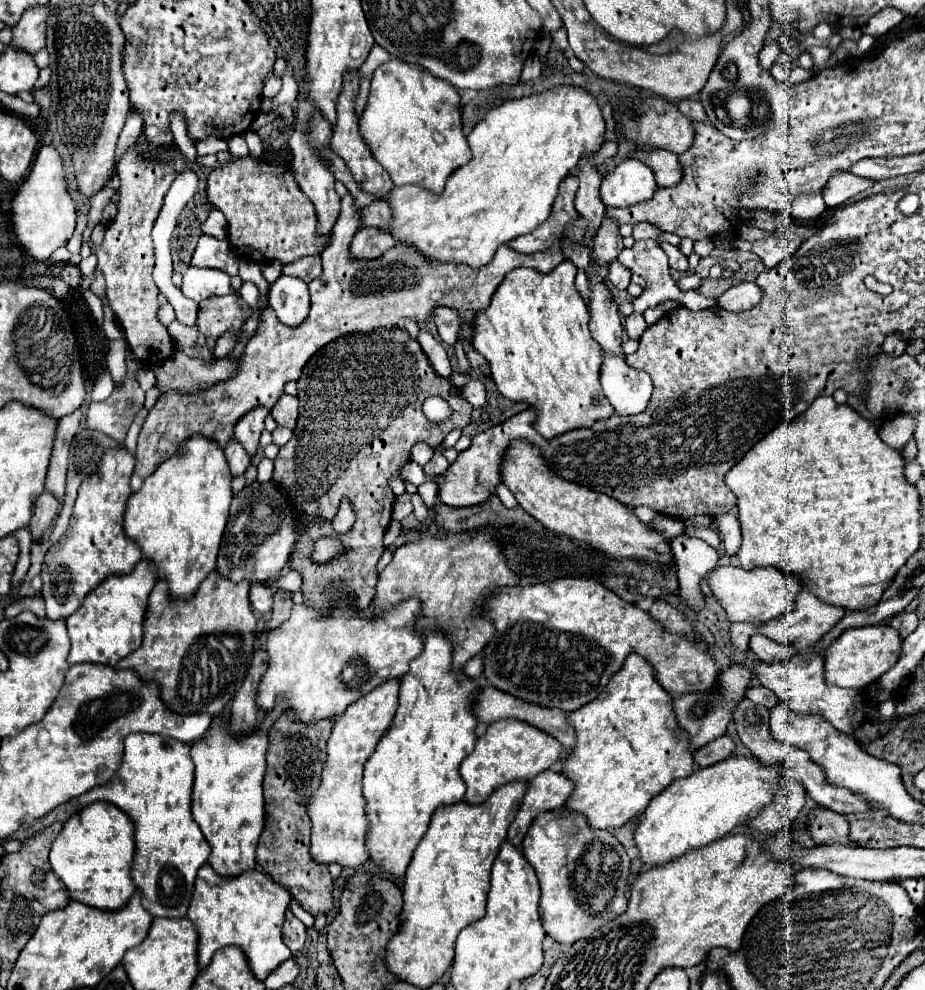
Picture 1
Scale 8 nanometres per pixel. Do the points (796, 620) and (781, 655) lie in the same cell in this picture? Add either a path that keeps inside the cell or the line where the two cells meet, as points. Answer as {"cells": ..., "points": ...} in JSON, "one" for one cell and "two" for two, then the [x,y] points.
{"cells":"two","points":[[749,648],[750,638],[754,634],[763,634],[795,650]]}

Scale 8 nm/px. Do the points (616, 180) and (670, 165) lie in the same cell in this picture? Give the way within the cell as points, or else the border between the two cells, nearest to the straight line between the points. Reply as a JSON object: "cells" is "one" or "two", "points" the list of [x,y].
{"cells":"two","points":[[629,157],[637,158],[638,160],[641,160],[642,162],[645,162],[648,166],[650,166],[650,168],[654,171],[656,184],[659,187]]}

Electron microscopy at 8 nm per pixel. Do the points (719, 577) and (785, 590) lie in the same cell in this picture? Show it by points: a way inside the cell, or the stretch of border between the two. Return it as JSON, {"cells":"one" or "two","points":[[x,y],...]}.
{"cells":"one","points":[[780,593]]}

